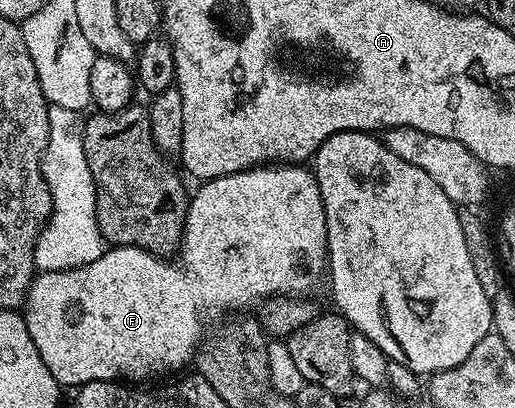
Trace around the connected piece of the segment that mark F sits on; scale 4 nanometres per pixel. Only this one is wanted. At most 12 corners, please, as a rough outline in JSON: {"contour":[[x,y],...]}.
{"contour":[[297,162],[204,181],[179,251],[34,275],[58,384],[149,382],[327,272]]}

